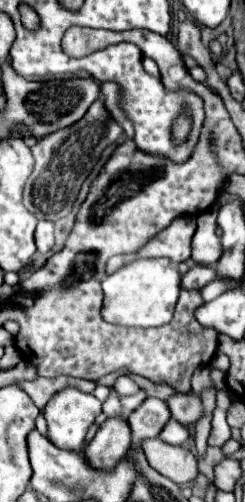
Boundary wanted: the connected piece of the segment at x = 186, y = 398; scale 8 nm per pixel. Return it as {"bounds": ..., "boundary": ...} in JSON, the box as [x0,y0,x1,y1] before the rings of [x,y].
{"bounds":[168,394,202,424],"boundary":[[[176,394],[168,400],[172,418],[180,420],[182,424],[190,424],[202,416],[202,402],[190,394]]]}

